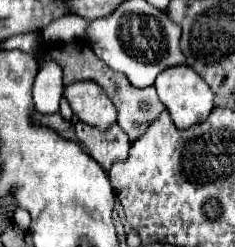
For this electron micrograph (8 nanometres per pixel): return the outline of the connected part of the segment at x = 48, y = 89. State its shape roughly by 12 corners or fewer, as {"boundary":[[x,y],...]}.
{"boundary":[[44,61],[34,81],[38,113],[56,113],[62,69]]}

